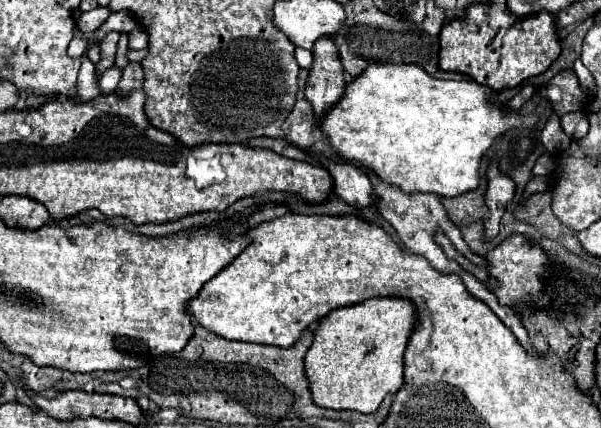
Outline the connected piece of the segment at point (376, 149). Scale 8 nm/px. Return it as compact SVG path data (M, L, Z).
M379 64L367 66L359 78L345 84L343 96L325 112L317 128L341 160L367 168L383 182L393 184L407 194L431 192L443 198L453 198L477 188L479 160L493 138L505 130L517 128L521 132L519 158L523 158L531 148L531 128L535 124L535 116L521 118L517 112L505 112L499 102L489 102L487 88L473 80L437 80L415 64Z

